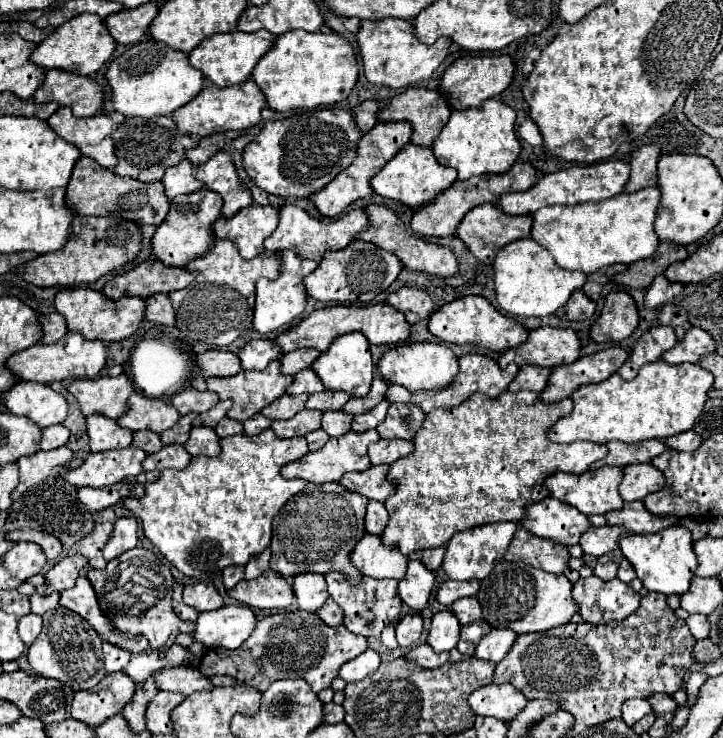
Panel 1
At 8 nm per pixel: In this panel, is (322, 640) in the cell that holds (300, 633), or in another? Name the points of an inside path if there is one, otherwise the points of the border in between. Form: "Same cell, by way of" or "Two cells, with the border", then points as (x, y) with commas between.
Same cell, by way of (311, 638)

